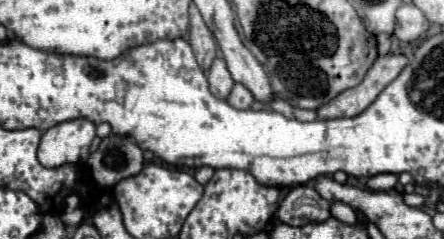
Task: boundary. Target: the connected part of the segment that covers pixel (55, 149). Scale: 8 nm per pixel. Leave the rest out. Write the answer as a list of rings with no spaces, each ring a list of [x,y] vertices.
[[[88,119],[64,121],[42,133],[38,161],[42,167],[76,165],[88,157],[88,147],[96,137],[96,127]]]

